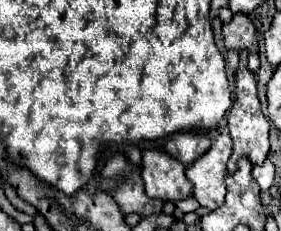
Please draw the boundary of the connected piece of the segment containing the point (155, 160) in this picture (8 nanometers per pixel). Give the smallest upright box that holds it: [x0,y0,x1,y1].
[142,150,192,202]

